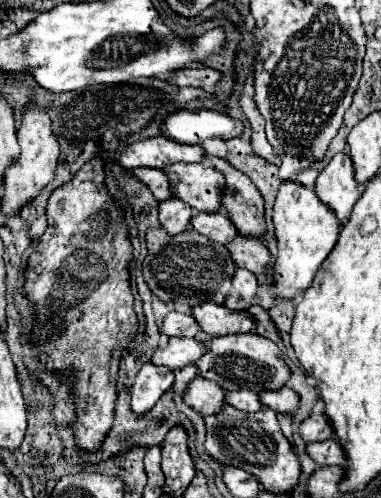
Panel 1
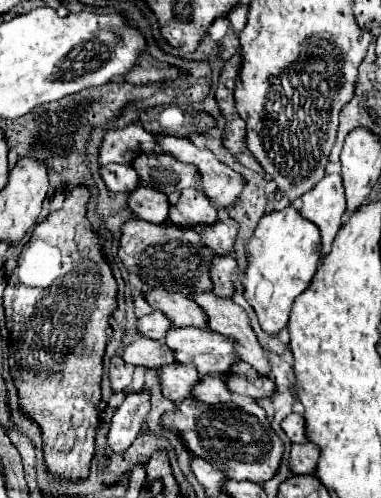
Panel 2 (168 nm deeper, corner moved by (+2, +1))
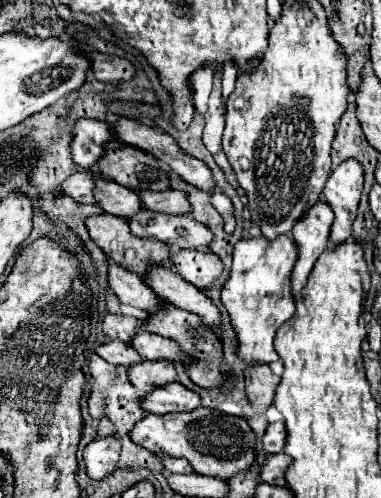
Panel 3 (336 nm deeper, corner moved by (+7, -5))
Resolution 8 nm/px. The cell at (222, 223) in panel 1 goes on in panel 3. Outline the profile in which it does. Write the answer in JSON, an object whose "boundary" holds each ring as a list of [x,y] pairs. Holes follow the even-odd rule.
{"boundary":[[[137,191],[145,209],[165,215],[189,215],[189,201],[183,191]]]}

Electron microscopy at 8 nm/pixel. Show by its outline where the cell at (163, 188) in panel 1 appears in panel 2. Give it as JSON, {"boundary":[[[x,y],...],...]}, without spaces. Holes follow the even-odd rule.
{"boundary":[[[104,165],[100,175],[110,191],[134,191],[142,185],[136,169],[132,165]]]}

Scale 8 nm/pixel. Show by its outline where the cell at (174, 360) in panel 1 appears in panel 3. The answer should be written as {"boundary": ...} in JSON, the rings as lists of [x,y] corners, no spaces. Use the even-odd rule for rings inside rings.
{"boundary":[[[107,341],[107,343],[103,343],[103,345],[99,345],[97,349],[95,349],[95,353],[99,355],[99,357],[103,357],[107,363],[111,363],[111,365],[125,365],[125,367],[129,367],[129,365],[133,365],[133,363],[141,363],[143,359],[139,357],[139,353],[137,351],[133,351],[133,347],[129,347],[127,343],[123,343],[123,341]]]}

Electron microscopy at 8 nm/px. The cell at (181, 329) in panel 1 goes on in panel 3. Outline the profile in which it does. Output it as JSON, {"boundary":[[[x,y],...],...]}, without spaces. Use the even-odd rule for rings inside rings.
{"boundary":[[[111,313],[103,317],[103,333],[109,339],[121,339],[125,343],[129,343],[129,339],[137,333],[141,325],[143,323],[135,317],[123,317],[123,315],[111,315]]]}

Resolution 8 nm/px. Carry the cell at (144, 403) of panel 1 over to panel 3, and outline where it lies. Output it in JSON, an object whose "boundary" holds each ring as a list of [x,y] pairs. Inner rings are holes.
{"boundary":[[[97,437],[83,451],[85,473],[89,479],[103,479],[115,471],[121,443],[119,437]]]}

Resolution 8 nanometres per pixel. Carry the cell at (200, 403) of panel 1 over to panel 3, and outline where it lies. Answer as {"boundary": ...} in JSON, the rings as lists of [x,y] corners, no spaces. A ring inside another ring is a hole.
{"boundary":[[[141,361],[127,369],[129,381],[137,389],[139,395],[153,391],[153,387],[161,387],[165,383],[175,381],[175,367],[169,361]]]}

